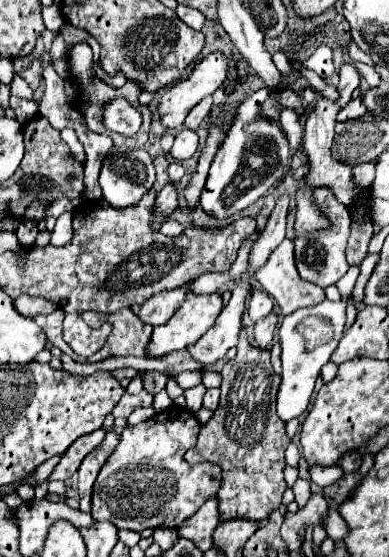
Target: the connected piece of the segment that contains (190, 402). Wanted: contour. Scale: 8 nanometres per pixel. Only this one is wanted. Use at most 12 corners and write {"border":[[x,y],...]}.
{"border":[[203,384],[185,390],[185,408],[197,414],[205,394]]}

